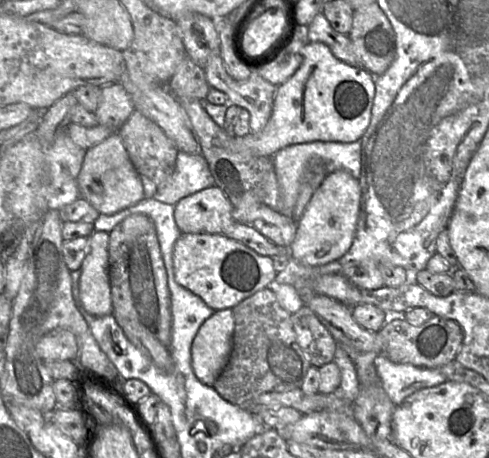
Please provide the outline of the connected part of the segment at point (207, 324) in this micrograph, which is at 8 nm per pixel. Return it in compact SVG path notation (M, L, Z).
M232 309L215 311L206 319L191 344L191 366L195 376L213 386L226 367L233 347L234 316Z

